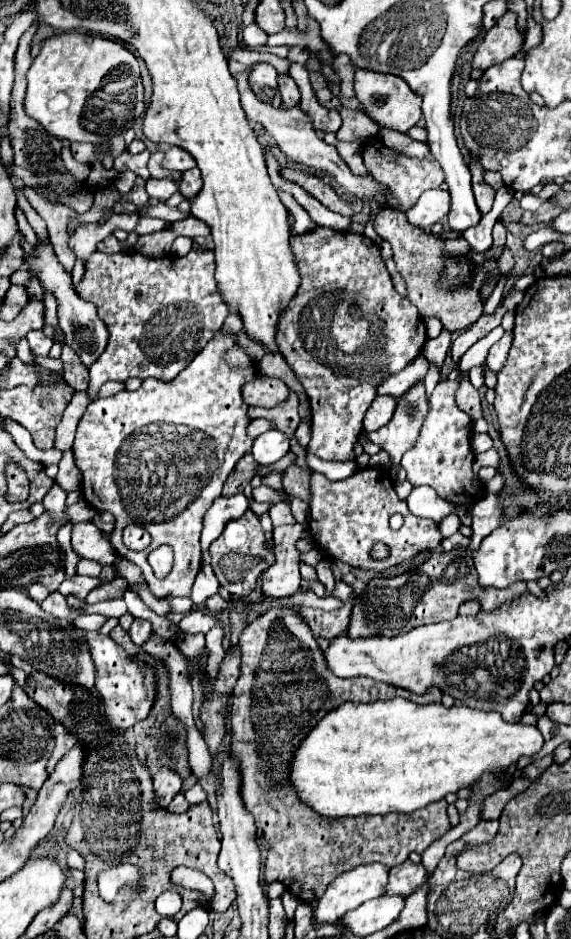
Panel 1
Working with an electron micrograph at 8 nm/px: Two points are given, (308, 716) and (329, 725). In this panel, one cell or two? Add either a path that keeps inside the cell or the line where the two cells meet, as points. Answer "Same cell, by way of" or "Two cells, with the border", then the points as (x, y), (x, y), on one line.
Two cells, with the border (346, 703), (339, 705), (337, 709), (333, 709), (328, 715), (325, 715), (317, 723), (317, 726), (310, 730), (309, 736), (305, 737), (301, 743)

